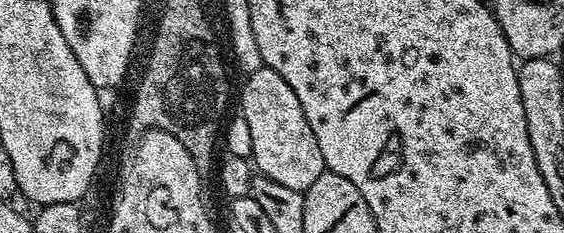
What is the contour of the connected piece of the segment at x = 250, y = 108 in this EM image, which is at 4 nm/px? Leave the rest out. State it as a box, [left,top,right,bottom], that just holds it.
[238,67,326,191]

